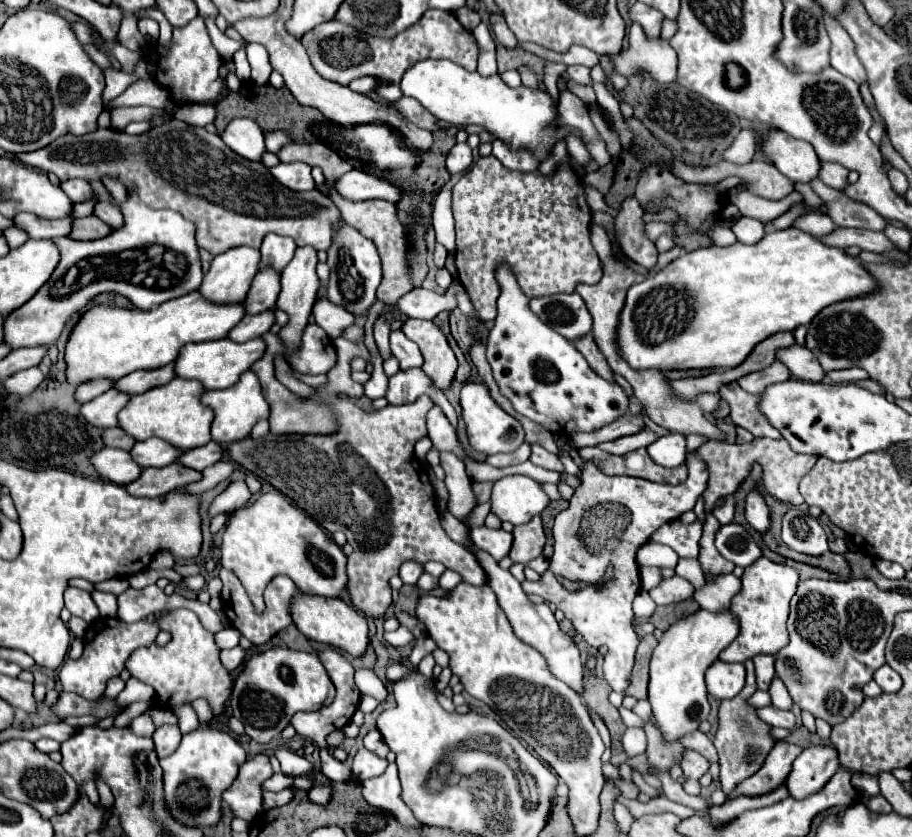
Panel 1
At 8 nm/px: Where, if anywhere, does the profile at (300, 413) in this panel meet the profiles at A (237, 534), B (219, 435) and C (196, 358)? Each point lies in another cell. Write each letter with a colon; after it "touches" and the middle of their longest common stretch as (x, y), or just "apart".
A: apart
B: touches (261, 391)
C: touches (263, 351)

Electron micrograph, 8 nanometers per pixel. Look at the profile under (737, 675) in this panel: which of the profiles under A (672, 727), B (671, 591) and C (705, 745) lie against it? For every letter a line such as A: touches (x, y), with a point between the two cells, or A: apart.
A: touches (705, 675)
B: apart
C: apart

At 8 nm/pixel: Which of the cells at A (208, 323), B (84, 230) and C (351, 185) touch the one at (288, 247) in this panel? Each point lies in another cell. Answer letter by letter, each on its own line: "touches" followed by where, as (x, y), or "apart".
A: apart
B: apart
C: apart

